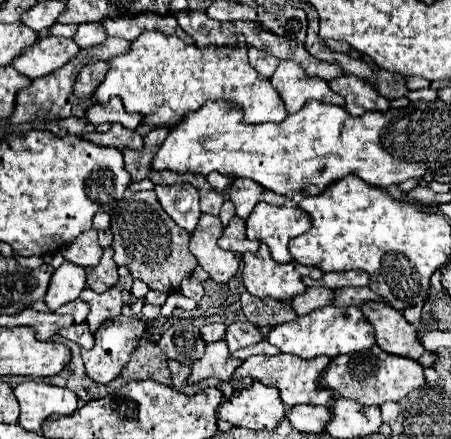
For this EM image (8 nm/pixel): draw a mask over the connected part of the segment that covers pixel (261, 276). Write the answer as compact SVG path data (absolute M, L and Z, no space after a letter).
M261 244L255 254L243 256L243 286L253 296L291 300L293 296L305 292L301 282L303 276L319 280L323 272L315 266L301 266L293 262L279 264L271 258L271 252L265 244Z

